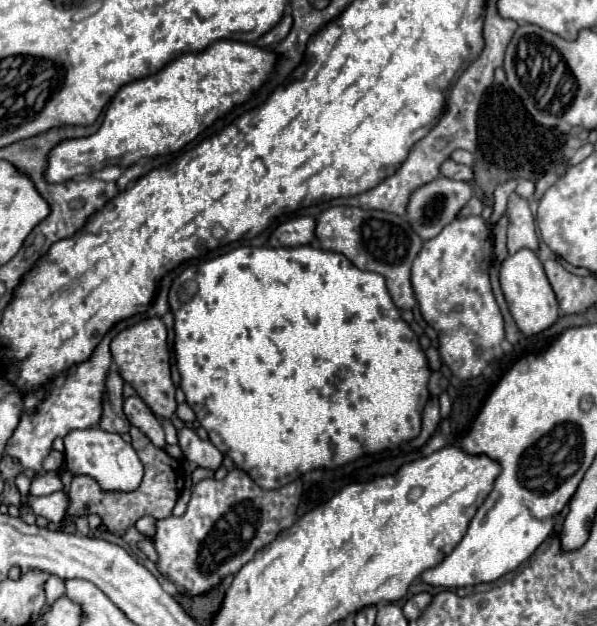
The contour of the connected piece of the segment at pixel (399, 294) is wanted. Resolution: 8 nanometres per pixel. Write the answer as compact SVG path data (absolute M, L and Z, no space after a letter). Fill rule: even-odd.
M332 207L318 215L316 237L324 251L342 253L358 269L382 275L386 279L390 297L398 309L412 309L416 305L414 289L410 285L410 267L424 241L416 235L408 217L366 211L360 207Z

